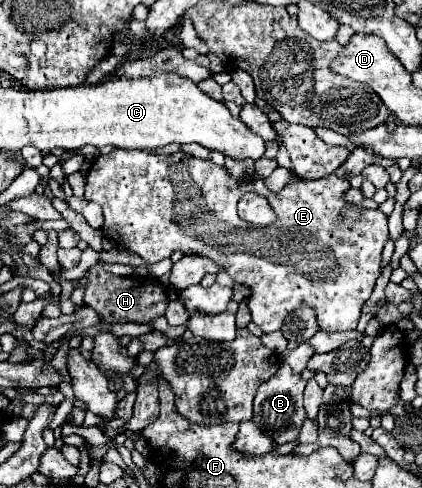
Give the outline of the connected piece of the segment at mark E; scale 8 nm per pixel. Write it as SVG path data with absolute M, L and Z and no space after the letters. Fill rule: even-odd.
M112 149L108 155L100 155L92 163L92 169L86 177L84 197L100 203L104 209L102 233L124 249L138 253L146 263L162 261L176 249L180 249L184 255L198 253L204 257L214 257L214 261L222 261L236 283L250 287L252 321L264 333L278 331L286 315L302 301L314 305L318 323L324 331L335 332L356 329L362 307L372 295L374 283L380 277L382 249L388 241L386 215L380 209L358 211L354 205L342 199L346 189L350 189L348 179L338 179L336 175L326 175L324 179L314 181L292 175L280 193L270 193L264 185L264 179L236 183L224 167L218 167L212 161L198 161L186 153L160 155L152 151ZM248 191L268 199L278 217L274 225L256 227L238 217L238 199Z

